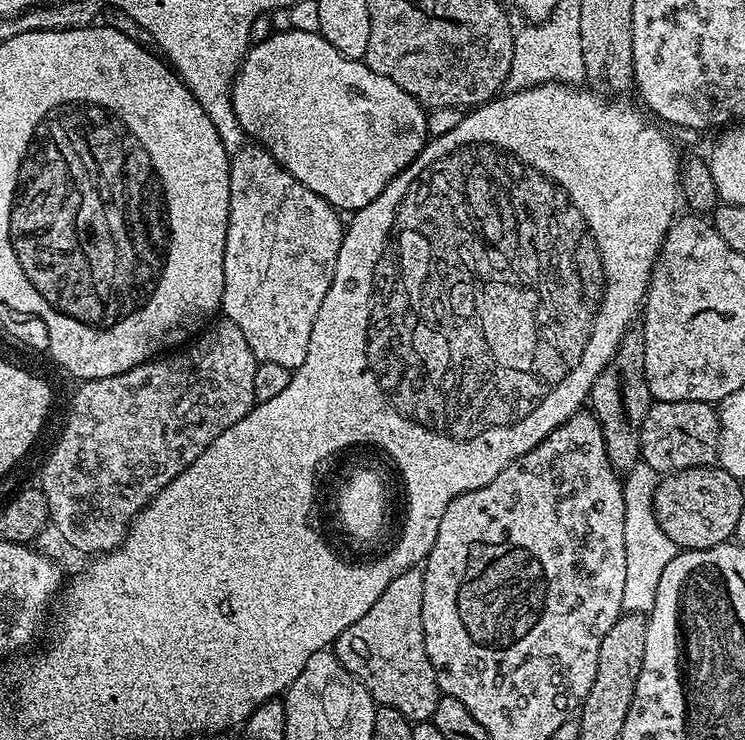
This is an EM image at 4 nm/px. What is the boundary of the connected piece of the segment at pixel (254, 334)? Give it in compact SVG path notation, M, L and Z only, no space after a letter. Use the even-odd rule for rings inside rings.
M255 142L245 143L238 154L230 157L230 218L226 230L226 250L224 251L224 293L220 299L223 315L238 330L242 330L242 338L246 338L246 346L254 354L259 363L278 362L278 366L286 366L295 370L306 362L306 346L310 346L310 330L314 330L314 318L318 318L318 306L322 306L322 298L326 298L326 290L330 290L330 282L334 278L334 266L338 262L338 250L342 246L345 225L340 224L341 213L326 203L321 196L314 194L298 178L294 178L276 159Z

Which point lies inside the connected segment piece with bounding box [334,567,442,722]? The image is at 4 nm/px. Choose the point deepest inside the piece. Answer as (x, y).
(386, 649)

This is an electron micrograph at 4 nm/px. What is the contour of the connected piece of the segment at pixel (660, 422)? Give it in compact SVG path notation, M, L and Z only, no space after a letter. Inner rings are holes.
M657 400L650 406L646 414L646 422L642 422L640 431L640 459L649 464L657 474L671 474L702 468L717 463L720 438L720 413L712 404L683 400L682 402L666 402Z

